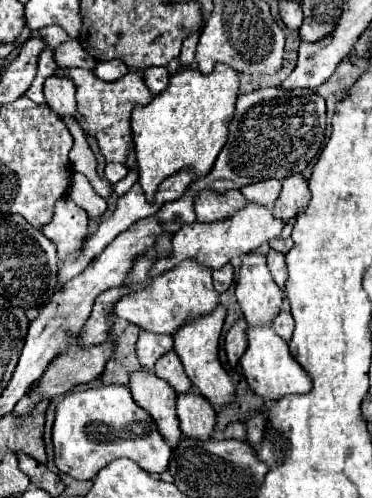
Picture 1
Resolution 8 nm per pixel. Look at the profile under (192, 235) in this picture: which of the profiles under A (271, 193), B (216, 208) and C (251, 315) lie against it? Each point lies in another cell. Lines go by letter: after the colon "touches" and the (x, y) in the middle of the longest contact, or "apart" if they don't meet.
A: touches (260, 202)
B: touches (223, 218)
C: touches (246, 253)

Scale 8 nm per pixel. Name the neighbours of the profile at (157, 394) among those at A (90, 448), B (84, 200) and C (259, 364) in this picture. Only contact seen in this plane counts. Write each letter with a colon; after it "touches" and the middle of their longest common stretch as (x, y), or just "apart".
A: touches (150, 416)
B: apart
C: apart

